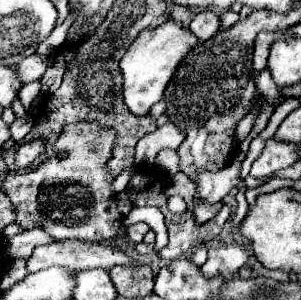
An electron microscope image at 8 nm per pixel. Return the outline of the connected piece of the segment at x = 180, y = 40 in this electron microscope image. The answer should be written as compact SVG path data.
M165 21L153 29L145 29L133 41L129 51L121 59L121 71L123 71L125 105L135 115L147 115L149 109L163 97L165 87L169 85L177 67L181 65L181 61L193 49L195 43L197 43L197 37L189 29L181 27L175 21Z

